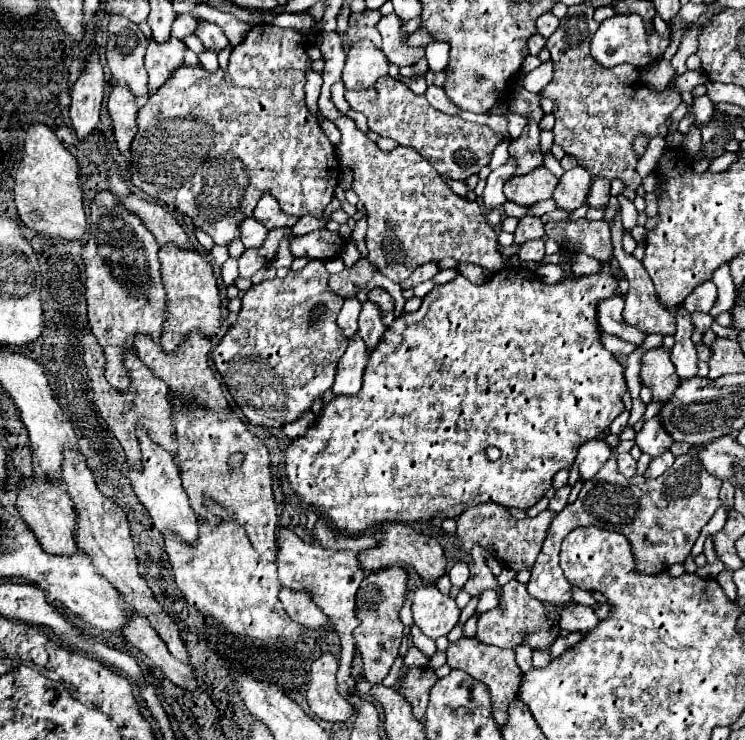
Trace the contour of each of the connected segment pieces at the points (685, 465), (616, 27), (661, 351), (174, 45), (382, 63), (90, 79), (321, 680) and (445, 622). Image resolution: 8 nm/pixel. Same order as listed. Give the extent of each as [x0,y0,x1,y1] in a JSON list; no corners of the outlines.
[[527,448,721,602],[591,14,669,68],[641,346,679,404],[145,38,187,94],[341,40,389,90],[69,50,103,140],[307,654,353,722],[413,584,459,640]]

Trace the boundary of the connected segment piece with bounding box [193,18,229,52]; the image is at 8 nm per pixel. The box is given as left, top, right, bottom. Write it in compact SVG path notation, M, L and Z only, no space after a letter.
M197 18L197 20L199 20L199 28L195 28L193 34L203 42L203 46L207 50L219 52L219 50L223 50L229 44L225 34L223 34L223 30L217 24L211 24L211 22L201 20L201 18Z

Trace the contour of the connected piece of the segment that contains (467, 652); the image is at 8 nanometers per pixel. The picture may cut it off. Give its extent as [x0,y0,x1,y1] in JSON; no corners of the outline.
[447,638,523,724]

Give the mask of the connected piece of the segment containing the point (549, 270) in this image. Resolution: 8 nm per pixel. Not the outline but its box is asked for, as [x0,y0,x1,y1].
[537,264,565,284]

